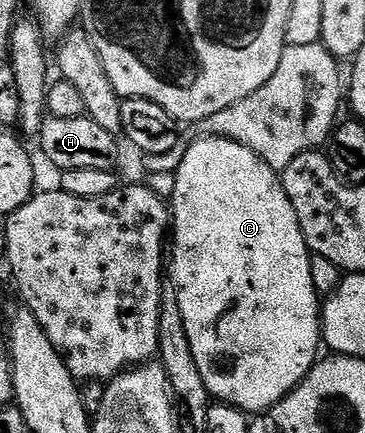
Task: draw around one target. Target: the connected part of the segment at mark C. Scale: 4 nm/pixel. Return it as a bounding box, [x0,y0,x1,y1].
[171,136,323,414]

